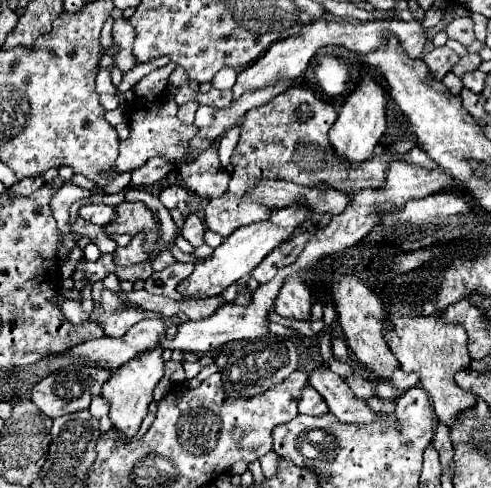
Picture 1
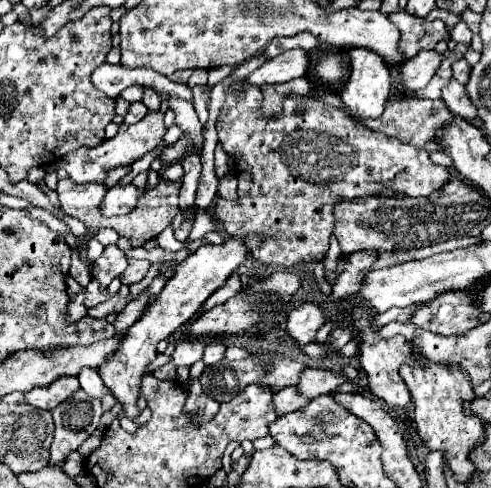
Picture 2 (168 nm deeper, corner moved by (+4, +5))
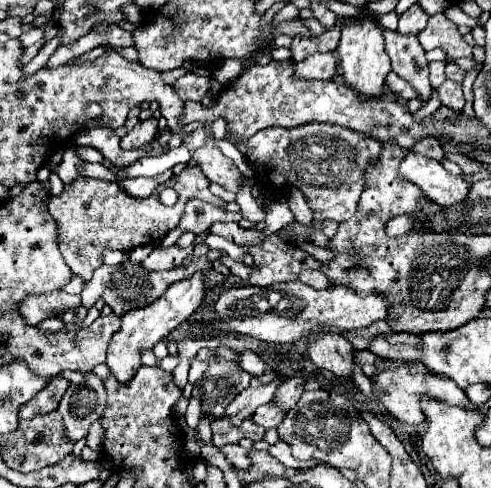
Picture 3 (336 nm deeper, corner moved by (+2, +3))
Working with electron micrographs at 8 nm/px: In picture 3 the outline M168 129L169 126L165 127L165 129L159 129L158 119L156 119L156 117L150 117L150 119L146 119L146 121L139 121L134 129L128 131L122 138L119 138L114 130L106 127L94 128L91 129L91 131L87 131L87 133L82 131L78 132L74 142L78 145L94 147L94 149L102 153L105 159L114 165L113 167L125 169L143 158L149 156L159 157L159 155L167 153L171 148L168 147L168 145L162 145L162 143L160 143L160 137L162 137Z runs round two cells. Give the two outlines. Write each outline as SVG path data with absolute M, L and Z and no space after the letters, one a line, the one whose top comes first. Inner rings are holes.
M150 117L146 121L139 121L132 131L128 131L124 137L121 138L121 147L125 151L132 148L140 148L145 143L149 143L155 139L158 132L158 119Z
M169 126L165 129L159 129L155 139L151 142L145 143L140 148L132 148L129 151L125 151L121 147L121 138L116 135L115 131L110 128L94 128L91 131L78 132L74 142L82 146L90 146L97 149L98 152L114 165L113 167L119 167L125 169L132 166L133 163L137 163L143 158L149 156L164 155L171 148L168 145L162 145L160 143L160 137L168 131Z

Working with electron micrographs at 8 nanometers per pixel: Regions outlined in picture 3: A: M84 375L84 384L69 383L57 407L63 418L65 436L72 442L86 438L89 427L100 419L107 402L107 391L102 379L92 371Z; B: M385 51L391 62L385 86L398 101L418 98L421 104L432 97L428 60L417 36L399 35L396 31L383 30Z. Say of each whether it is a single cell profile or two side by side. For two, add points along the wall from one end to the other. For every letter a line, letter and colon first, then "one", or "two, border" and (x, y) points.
A: one
B: two, border (391, 71), (393, 70), (400, 76), (415, 91), (417, 97)

